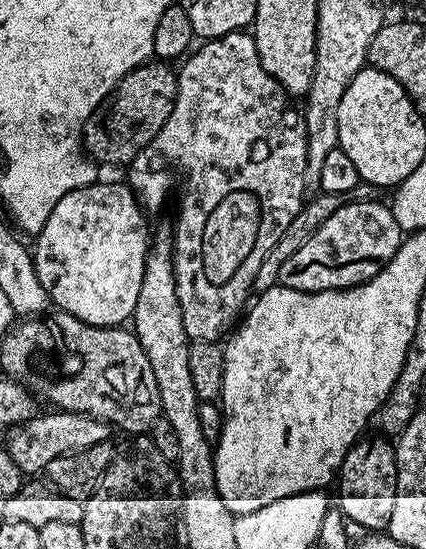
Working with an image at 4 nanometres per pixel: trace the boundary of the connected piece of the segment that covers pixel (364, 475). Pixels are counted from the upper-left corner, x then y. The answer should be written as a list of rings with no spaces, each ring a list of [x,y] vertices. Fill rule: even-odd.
[[[374,436],[375,438],[360,437],[359,441],[352,446],[351,451],[345,456],[345,460],[339,465],[337,486],[339,482],[339,502],[337,508],[342,512],[348,523],[364,526],[367,532],[386,531],[389,520],[393,516],[393,504],[397,496],[397,468],[395,467],[395,447],[386,437]]]

